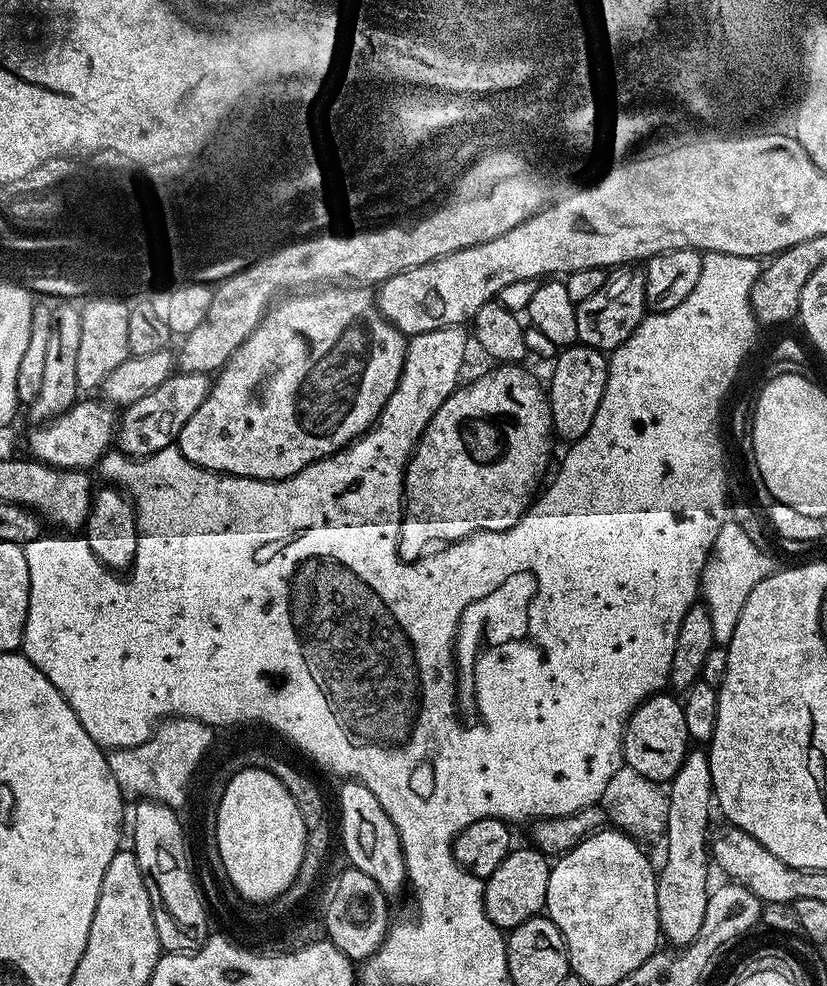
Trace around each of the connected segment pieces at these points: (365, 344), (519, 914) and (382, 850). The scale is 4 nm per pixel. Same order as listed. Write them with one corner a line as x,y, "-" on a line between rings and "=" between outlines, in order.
324,286
321,287
321,292
312,292
309,296
302,296
306,294
292,294
288,296
288,303
284,304
284,308
280,308
280,312
276,312
276,316
273,316
270,312
265,315
264,319
253,330
252,333
243,341
237,348
232,350
231,356
229,356
226,363
221,366
215,373
214,379
211,381
208,389
208,397
202,402
202,406
198,406
198,410
194,410
194,414
190,418
190,422
186,422
186,426
182,426
180,431
180,439
178,441
178,447
180,453
185,456
190,462
194,462
198,466
202,466
206,470
211,472
224,472
227,476
245,476
246,478
254,478
255,480
285,480
290,478
294,474
298,474
304,468
309,468
312,464
316,464
319,460
324,460
327,456
332,456
335,452
340,451
341,448
347,448
353,440
360,439
369,428
373,427
376,423
376,419
380,417
380,411
386,406
386,402
390,398
390,394
394,394
394,390
398,386
400,381
400,375
404,369
404,359
406,358
406,350
408,349
408,340
403,332
397,330
397,328
390,323
384,315
380,312
380,309
376,307
376,298
373,289
368,286
=
517,847
509,852
502,866
498,866
498,870
494,870
494,874
490,874
484,881
484,909
490,922
494,922
494,926
498,926
501,930
522,926
522,922
545,911
546,886
552,873
550,860
545,853
535,847
527,847
=
348,780
340,788
340,832
344,835
344,852
348,855
347,863
353,868
370,874
374,882
384,891
385,896
395,898
400,891
405,891
408,884
408,871
404,865
404,851
398,838
394,822
382,810
382,802
370,794
365,784
357,780

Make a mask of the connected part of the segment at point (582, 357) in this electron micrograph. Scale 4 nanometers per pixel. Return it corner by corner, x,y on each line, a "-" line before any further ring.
568,346
557,355
552,368
552,381
546,384
548,405
552,411
552,427
555,435
567,442
575,442
590,430
594,414
602,402
608,377
608,356
596,348

